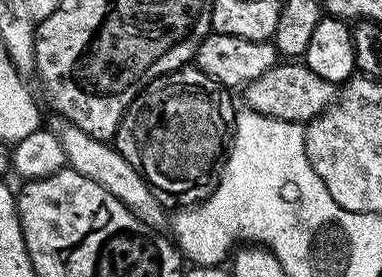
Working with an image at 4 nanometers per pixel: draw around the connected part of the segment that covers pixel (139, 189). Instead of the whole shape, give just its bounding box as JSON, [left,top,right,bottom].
[49,114,168,230]

